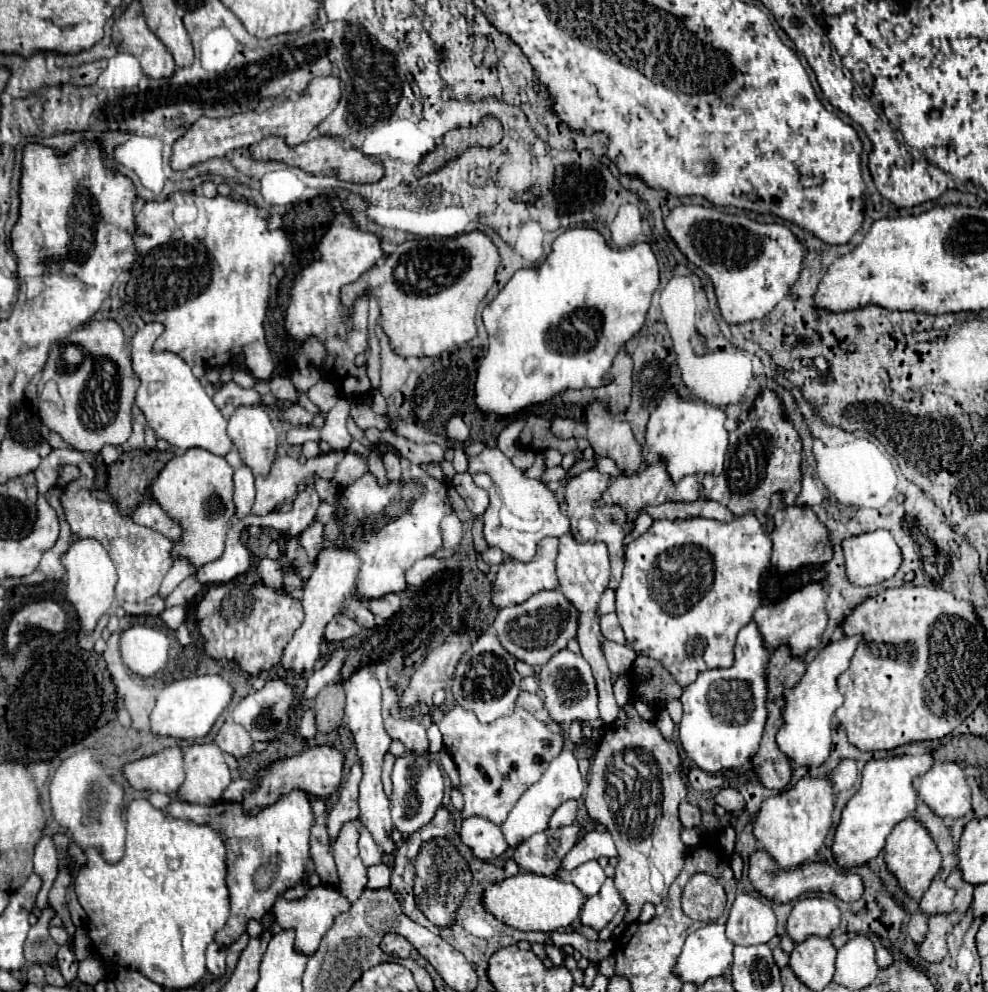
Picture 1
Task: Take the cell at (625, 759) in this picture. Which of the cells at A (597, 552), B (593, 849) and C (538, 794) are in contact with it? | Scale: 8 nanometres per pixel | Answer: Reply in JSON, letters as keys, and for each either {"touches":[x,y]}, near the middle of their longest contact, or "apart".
{"A":{"touches":[615,720]},"B":{"touches":[613,842]},"C":{"touches":[586,789]}}

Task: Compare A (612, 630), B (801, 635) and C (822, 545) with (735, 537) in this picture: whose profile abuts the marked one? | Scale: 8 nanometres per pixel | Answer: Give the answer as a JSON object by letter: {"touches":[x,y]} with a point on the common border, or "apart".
{"A":{"touches":[621,627]},"B":{"touches":[756,609]},"C":{"touches":[772,549]}}

